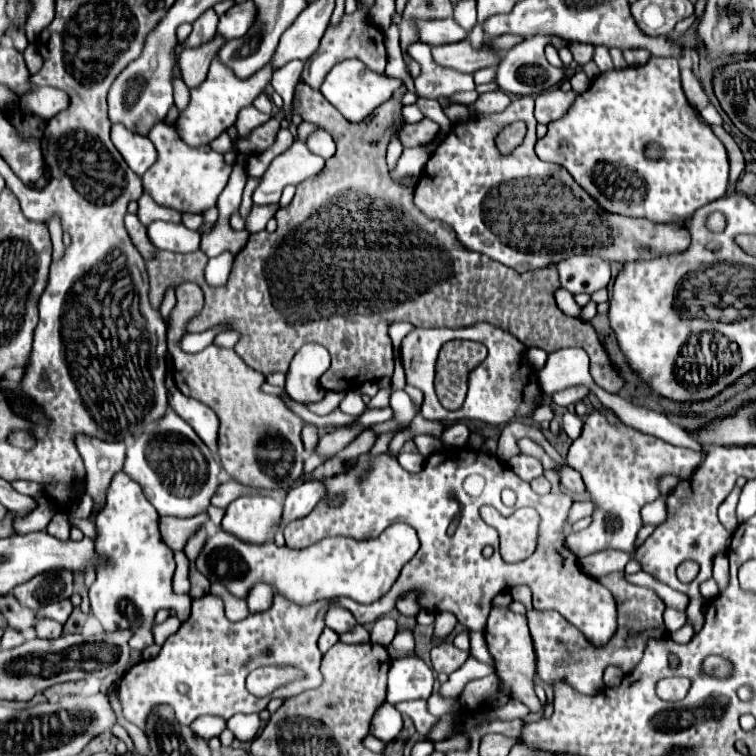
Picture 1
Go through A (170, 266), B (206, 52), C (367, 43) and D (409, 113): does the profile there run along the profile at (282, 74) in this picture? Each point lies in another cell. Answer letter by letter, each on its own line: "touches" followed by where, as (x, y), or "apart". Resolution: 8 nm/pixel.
A: touches (295, 90)
B: apart
C: touches (302, 71)
D: apart

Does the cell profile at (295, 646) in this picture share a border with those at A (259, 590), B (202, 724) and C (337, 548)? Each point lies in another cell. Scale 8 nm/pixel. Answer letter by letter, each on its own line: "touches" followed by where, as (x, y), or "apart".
A: touches (266, 607)
B: touches (209, 715)
C: touches (297, 602)

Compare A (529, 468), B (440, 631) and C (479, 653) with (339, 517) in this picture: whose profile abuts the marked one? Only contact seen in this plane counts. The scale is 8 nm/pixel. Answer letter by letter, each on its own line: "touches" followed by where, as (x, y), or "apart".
A: touches (516, 473)
B: touches (449, 613)
C: touches (476, 631)

